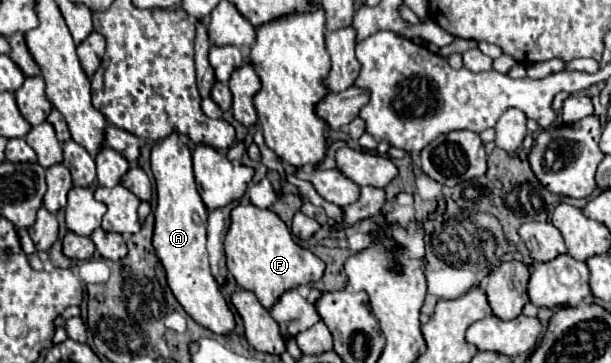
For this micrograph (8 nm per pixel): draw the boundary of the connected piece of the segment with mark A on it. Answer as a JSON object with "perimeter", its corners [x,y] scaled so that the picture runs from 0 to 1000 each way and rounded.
{"perimeter":[[[288,366],[249,405],[249,477],[255,493],[255,532],[259,532],[249,675],[255,686],[255,708],[262,713],[272,747],[275,785],[291,835],[301,846],[301,857],[327,901],[344,906],[354,923],[376,923],[386,901],[386,879],[376,851],[376,835],[367,824],[354,769],[347,763],[340,719],[340,686],[337,686],[340,576],[321,521],[311,410],[291,394]]]}

